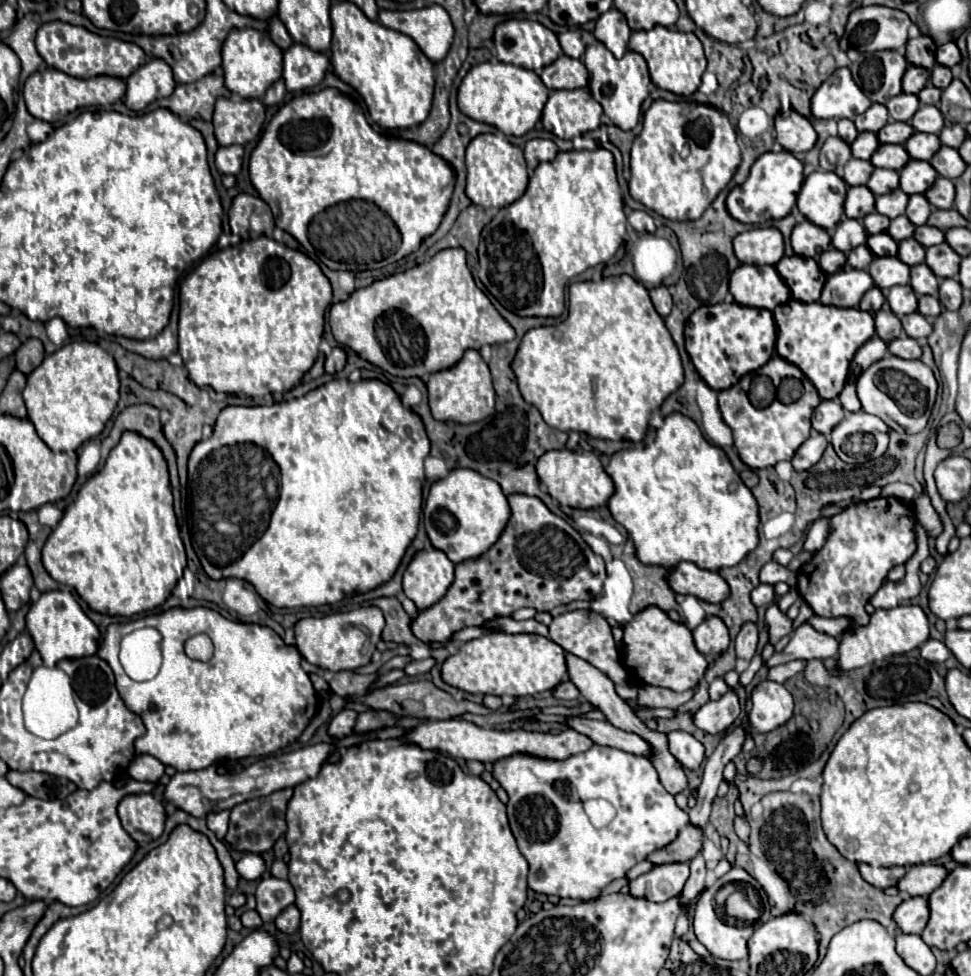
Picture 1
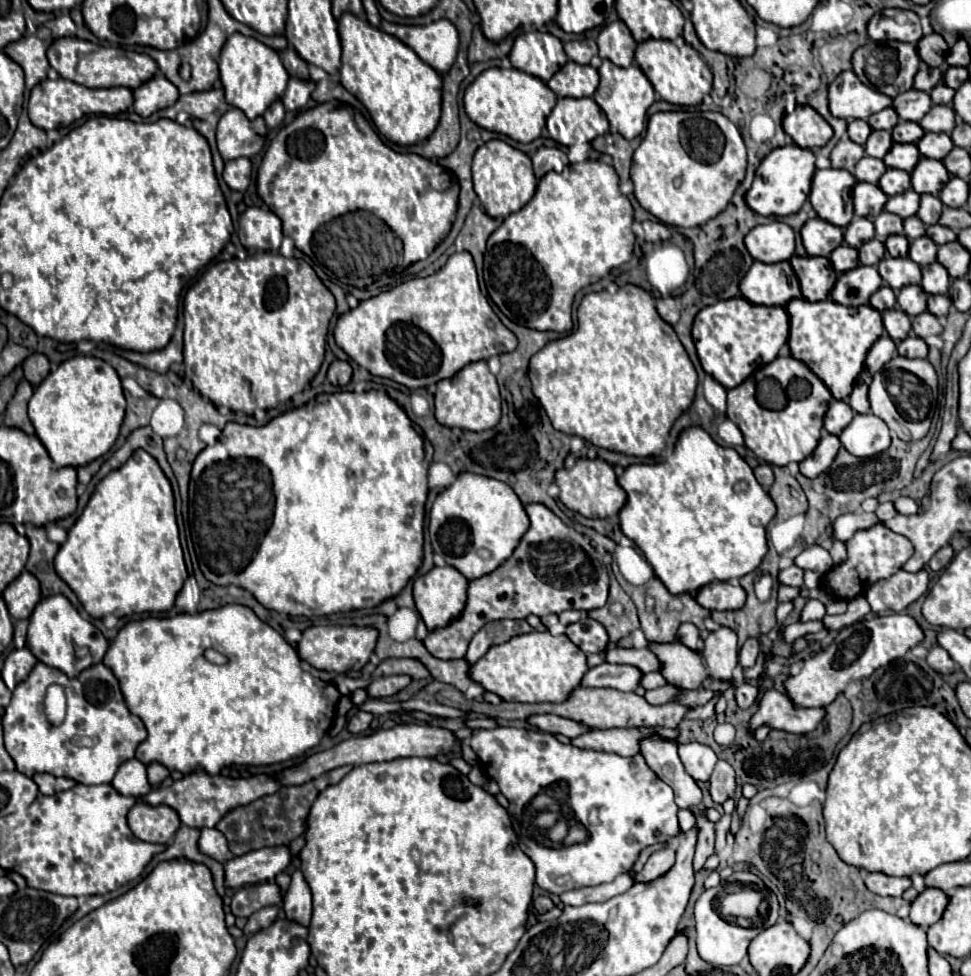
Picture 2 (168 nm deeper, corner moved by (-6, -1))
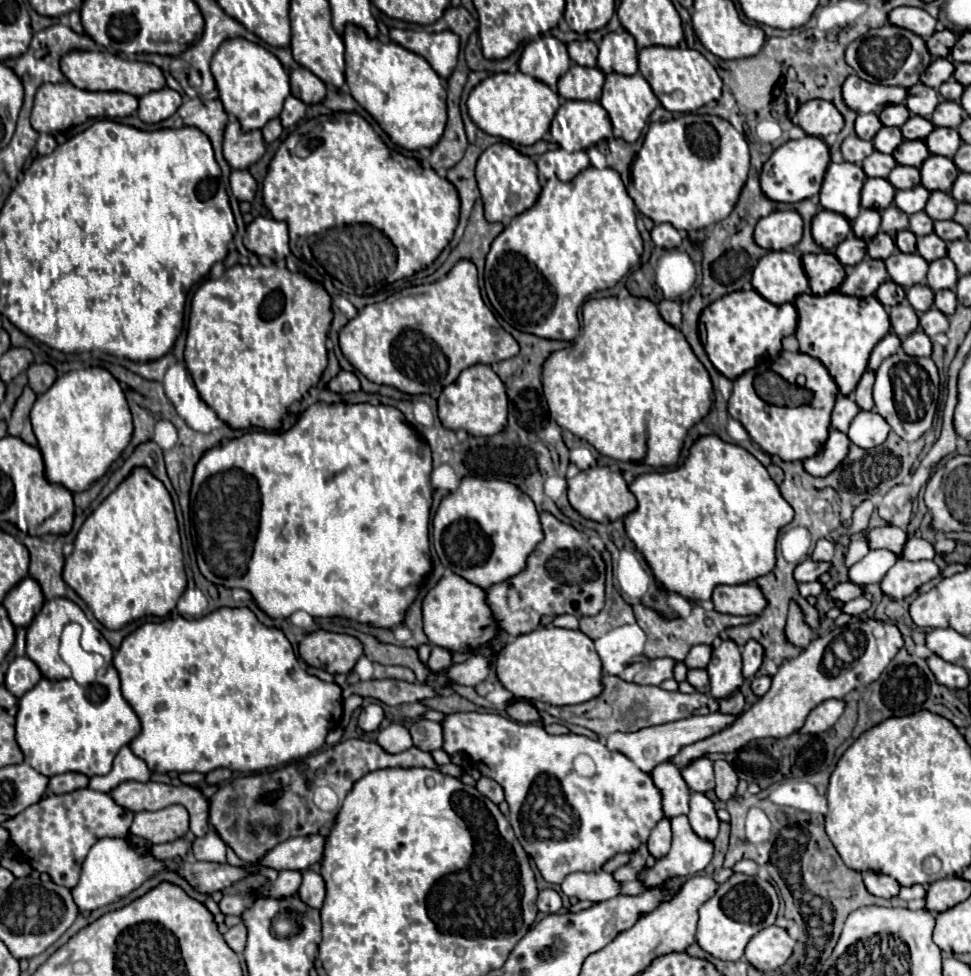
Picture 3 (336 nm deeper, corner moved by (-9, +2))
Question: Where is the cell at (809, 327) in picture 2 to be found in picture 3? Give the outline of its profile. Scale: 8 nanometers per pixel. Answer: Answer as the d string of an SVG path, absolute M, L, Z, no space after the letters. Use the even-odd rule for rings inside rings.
M840 292L824 296L800 294L796 296L794 306L798 310L796 338L800 342L800 352L820 360L844 396L852 394L866 370L872 348L890 332L890 320L884 306L876 296L852 298Z

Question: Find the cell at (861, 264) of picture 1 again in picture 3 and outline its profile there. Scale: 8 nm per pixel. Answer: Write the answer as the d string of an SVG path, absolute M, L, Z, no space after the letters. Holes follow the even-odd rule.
M878 232L870 242L868 242L868 256L870 258L876 258L876 260L886 260L894 250L896 250L896 244L894 244L894 238L888 236L886 232Z

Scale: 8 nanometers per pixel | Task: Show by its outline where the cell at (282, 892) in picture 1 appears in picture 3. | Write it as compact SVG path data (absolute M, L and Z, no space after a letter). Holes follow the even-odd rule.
M238 924L238 926L230 928L230 930L224 934L224 940L228 942L228 946L230 946L236 954L242 954L242 952L244 952L244 944L246 944L246 936L248 936L248 928L244 928L244 924Z

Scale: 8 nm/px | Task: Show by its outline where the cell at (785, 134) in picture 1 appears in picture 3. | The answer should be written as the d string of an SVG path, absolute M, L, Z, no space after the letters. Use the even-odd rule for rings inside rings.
M810 100L798 108L792 122L800 126L806 134L816 138L826 138L828 134L838 134L844 126L842 114L826 100Z

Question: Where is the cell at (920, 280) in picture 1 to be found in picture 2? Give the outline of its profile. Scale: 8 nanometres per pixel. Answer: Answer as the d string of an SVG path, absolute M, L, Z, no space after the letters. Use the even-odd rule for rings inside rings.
M931 263L929 267L923 267L921 287L925 289L925 293L931 293L931 295L947 295L951 287L951 277L941 263Z

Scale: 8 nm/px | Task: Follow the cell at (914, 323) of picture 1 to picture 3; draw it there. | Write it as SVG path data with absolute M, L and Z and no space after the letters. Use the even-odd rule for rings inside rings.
M932 306L928 312L920 314L920 328L932 338L932 336L948 330L948 320L946 320L946 316L938 308Z

